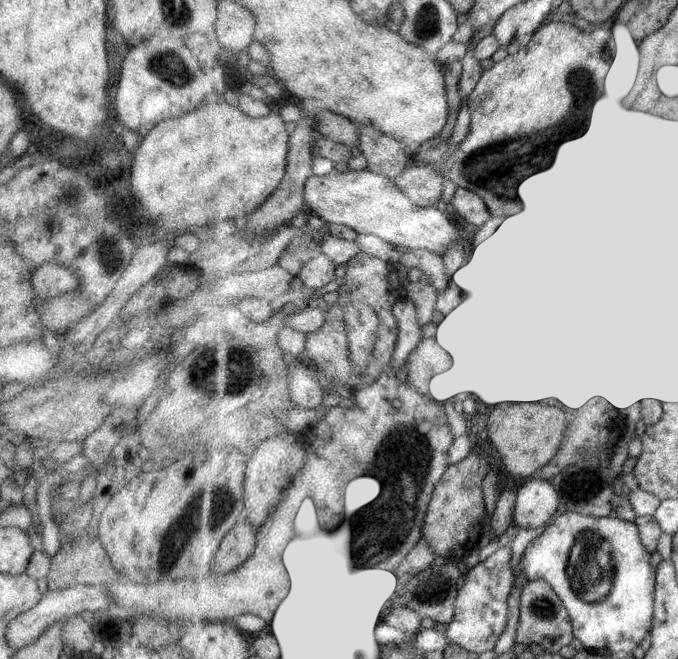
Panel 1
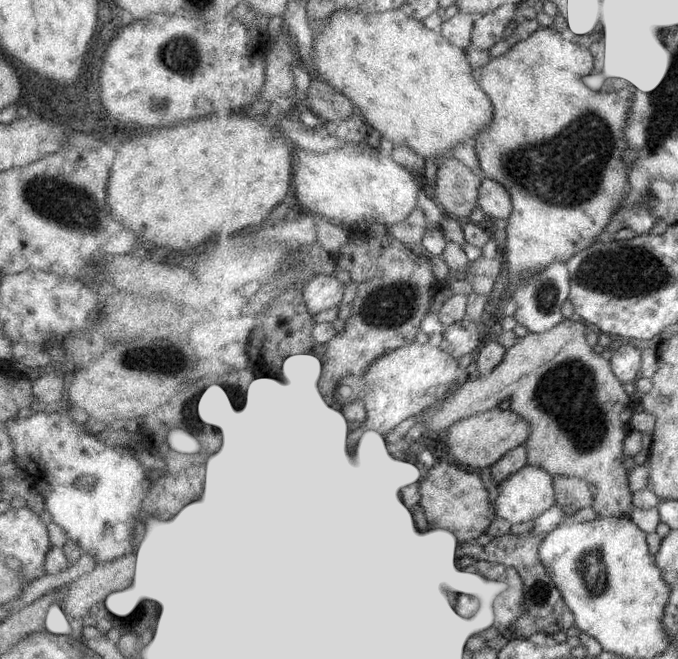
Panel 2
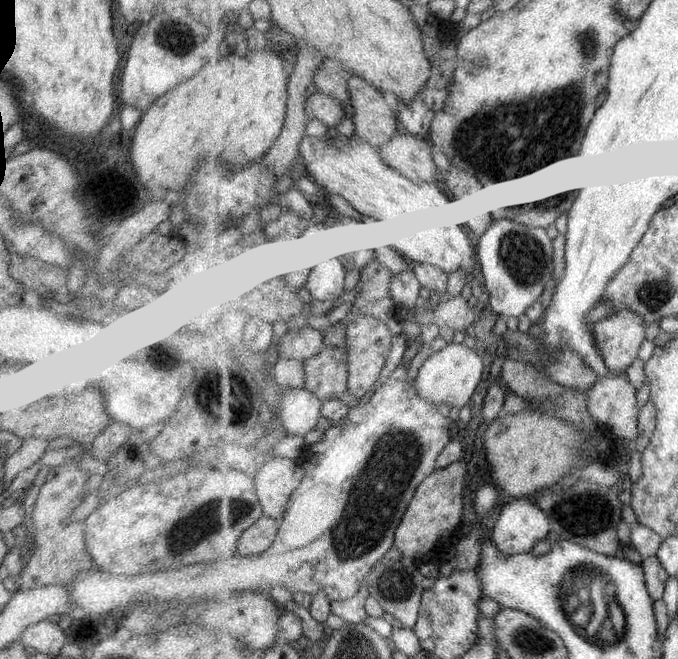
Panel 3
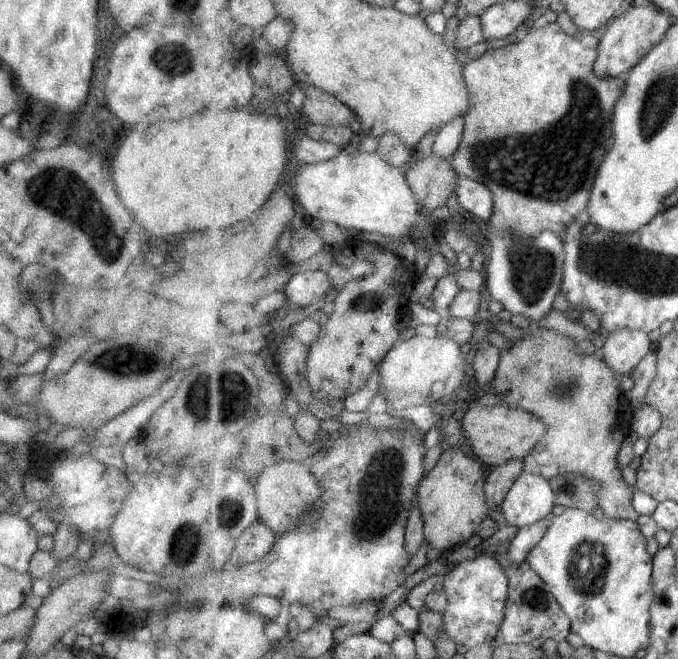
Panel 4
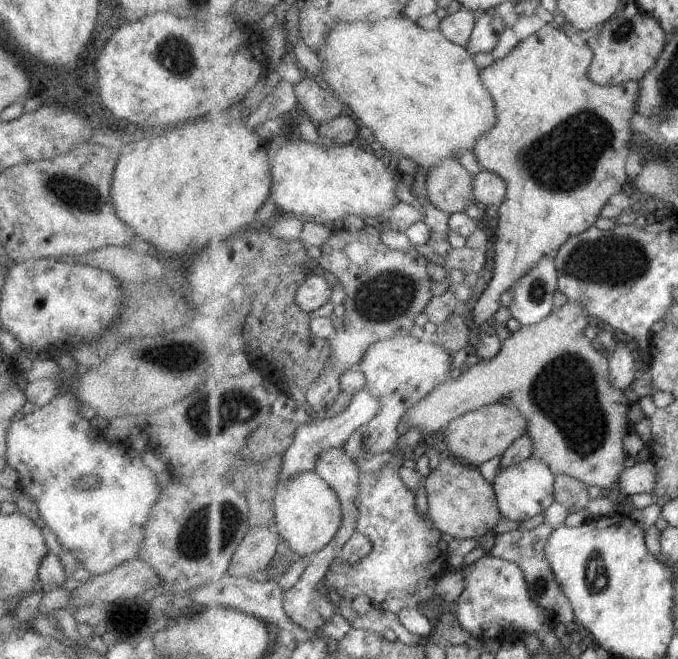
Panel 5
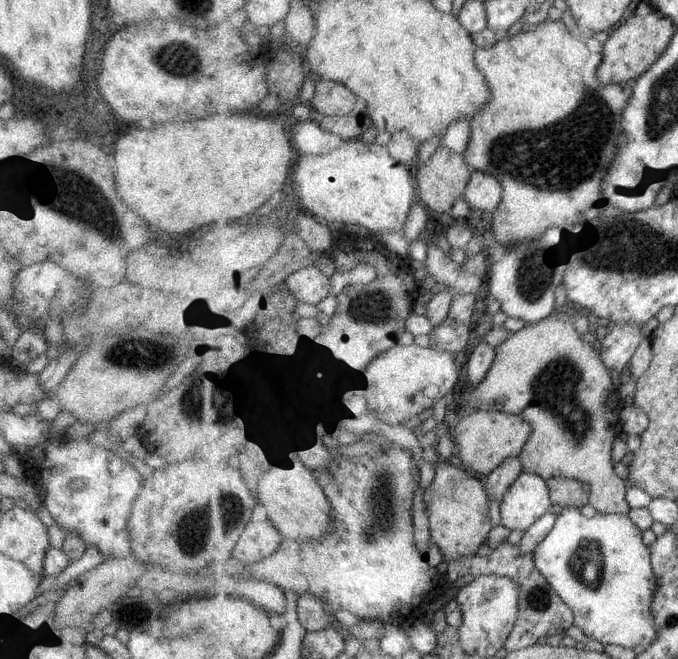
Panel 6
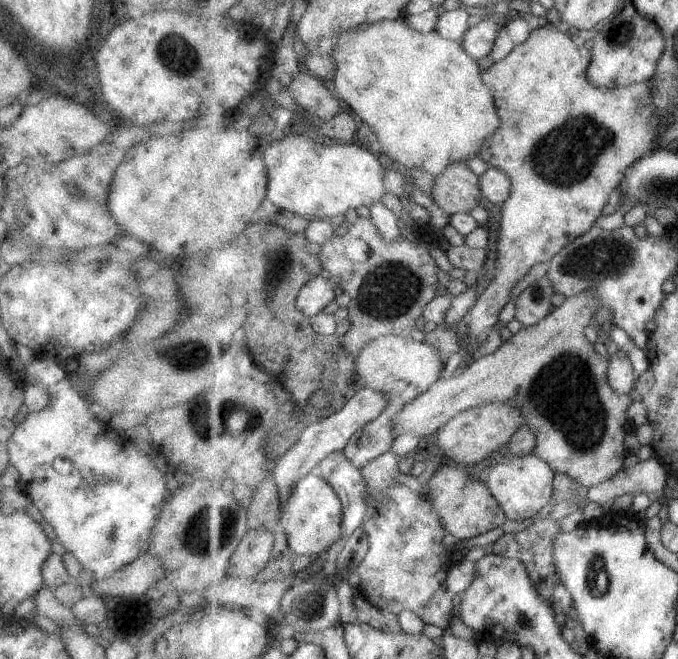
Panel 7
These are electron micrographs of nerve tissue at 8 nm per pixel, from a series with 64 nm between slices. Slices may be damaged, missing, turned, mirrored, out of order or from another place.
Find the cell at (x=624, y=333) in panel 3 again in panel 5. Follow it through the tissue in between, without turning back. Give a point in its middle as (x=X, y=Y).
(x=625, y=370)

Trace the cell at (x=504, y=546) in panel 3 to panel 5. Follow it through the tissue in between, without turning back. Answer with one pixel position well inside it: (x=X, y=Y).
(x=522, y=491)

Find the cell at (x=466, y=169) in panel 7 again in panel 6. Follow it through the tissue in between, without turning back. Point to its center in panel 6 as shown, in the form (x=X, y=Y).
(x=444, y=178)

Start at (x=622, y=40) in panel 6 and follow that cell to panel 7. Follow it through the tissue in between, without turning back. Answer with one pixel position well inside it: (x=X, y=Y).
(x=628, y=51)

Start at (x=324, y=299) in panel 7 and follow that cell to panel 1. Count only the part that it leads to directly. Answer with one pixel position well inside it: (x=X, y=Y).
(x=321, y=271)

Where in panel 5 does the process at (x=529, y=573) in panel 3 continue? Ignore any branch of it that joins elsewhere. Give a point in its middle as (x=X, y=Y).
(x=621, y=593)

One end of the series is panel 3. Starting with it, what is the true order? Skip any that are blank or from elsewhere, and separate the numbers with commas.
3, 1, 4, 6, 2, 5, 7

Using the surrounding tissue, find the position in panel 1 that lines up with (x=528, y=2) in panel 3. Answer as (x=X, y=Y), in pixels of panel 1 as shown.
(x=531, y=45)

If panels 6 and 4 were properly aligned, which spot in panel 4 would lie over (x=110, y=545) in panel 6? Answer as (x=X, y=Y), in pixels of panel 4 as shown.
(x=101, y=550)

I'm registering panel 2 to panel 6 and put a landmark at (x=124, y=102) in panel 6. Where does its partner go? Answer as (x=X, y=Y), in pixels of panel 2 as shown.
(x=126, y=105)

